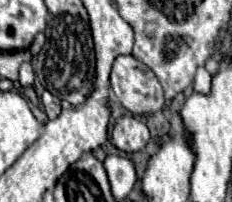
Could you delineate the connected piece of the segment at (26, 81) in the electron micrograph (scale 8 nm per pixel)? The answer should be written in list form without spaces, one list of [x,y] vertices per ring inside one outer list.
[[[22,63],[20,65],[20,77],[18,77],[18,81],[20,81],[22,87],[32,87],[32,83],[34,83],[34,71],[32,71],[30,63]]]

